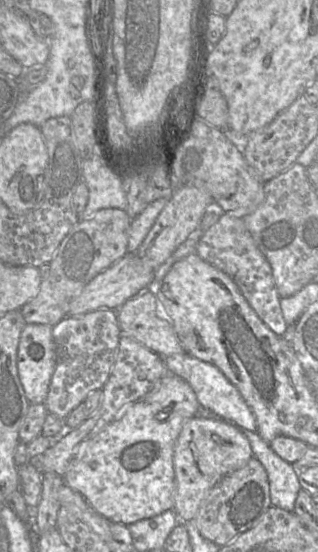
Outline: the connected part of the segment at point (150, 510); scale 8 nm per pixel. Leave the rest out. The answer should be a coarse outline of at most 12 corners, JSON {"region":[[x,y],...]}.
{"region":[[138,400],[63,476],[98,514],[173,509],[187,420]]}

